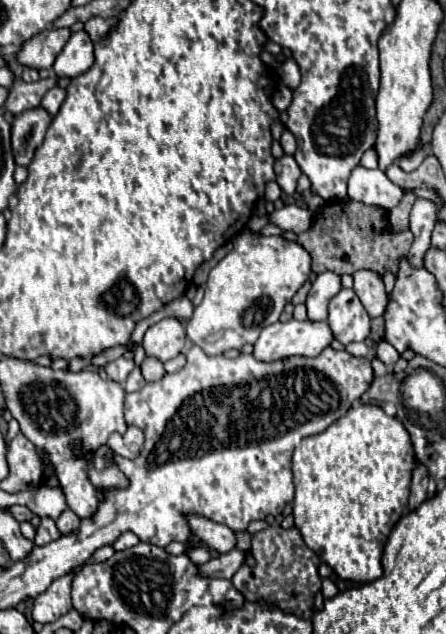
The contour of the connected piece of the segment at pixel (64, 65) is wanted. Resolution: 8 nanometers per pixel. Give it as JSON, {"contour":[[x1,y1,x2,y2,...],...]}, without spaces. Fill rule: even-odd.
{"contour":[[84,30,70,36,64,50,58,54,52,70,58,78,76,78,84,72,88,72,94,64,94,52,92,52,92,40]]}

